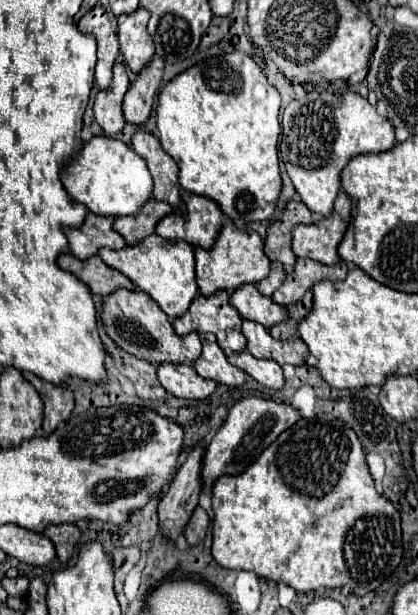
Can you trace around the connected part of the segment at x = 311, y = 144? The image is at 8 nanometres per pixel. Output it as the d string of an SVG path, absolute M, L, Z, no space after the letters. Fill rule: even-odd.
M355 92L309 94L305 102L293 100L281 118L279 154L305 206L329 216L341 190L341 170L359 154L379 154L395 146L393 124L379 116L367 98Z

